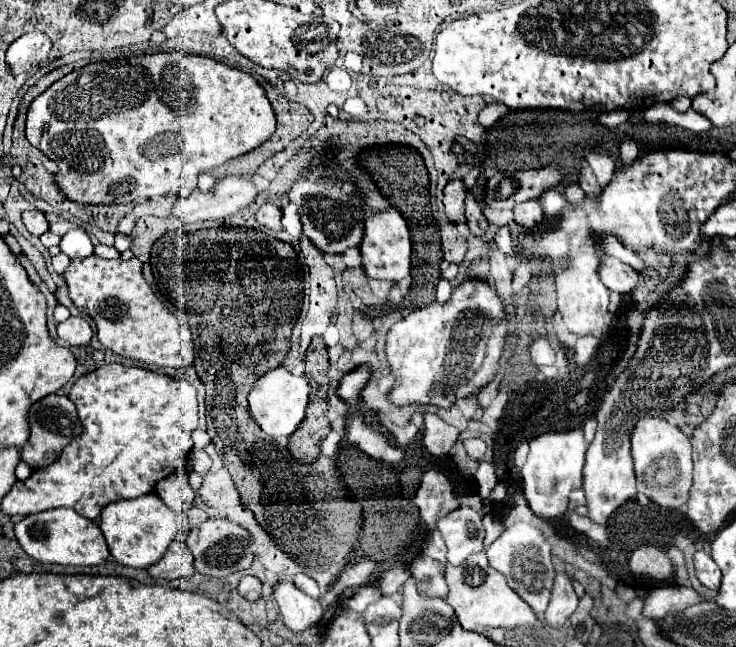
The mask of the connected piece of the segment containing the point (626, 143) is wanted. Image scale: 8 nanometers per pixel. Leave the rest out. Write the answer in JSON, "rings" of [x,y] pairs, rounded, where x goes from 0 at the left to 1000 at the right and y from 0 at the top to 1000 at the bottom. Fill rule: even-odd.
{"rings":[[[855,213],[848,216],[841,226],[841,246],[844,252],[852,255],[860,250],[868,241],[868,232],[864,218]]]}

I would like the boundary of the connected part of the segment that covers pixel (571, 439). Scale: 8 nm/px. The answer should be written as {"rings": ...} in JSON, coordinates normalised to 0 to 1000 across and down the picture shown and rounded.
{"rings":[[[791,665],[774,668],[742,668],[720,680],[720,702],[709,720],[712,767],[723,791],[739,804],[758,801],[772,785],[772,764],[783,754],[791,754],[791,723],[793,702],[799,686],[793,683]]]}

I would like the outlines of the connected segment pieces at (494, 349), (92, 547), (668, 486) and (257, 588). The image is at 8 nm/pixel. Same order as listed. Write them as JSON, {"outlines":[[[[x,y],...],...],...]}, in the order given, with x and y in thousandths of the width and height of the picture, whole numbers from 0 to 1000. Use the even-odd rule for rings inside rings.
{"outlines":[[[[630,433],[611,457],[603,473],[584,470],[568,482],[554,485],[543,498],[538,498],[524,522],[527,560],[533,566],[535,581],[546,581],[546,590],[538,594],[530,606],[535,624],[592,624],[611,628],[625,615],[639,612],[647,600],[660,597],[671,575],[677,572],[677,556],[682,550],[688,522],[688,488],[682,479],[682,467],[674,448],[652,433]]],[[[73,785],[65,791],[35,798],[19,813],[22,835],[38,859],[63,872],[84,875],[136,875],[147,866],[147,841],[128,804],[109,798],[98,785]]],[[[870,646],[859,668],[859,708],[864,720],[867,757],[889,779],[921,788],[935,773],[940,748],[940,689],[938,677],[924,662],[897,646]]],[[[332,890],[332,893],[326,896],[326,903],[323,903],[323,915],[326,915],[334,927],[345,930],[345,927],[353,924],[356,900],[353,900],[348,890]]]]}

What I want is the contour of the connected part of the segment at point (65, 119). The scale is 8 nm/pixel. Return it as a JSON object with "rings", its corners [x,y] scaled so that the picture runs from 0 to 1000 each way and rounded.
{"rings":[[[212,80],[128,96],[90,114],[43,155],[35,182],[35,213],[79,253],[76,281],[95,309],[174,315],[220,300],[242,300],[247,291],[266,291],[266,272],[272,269],[289,272],[296,284],[296,278],[313,270],[302,269],[302,257],[313,247],[321,250],[323,241],[361,219],[372,204],[372,192],[372,170],[356,133],[340,114],[280,87]]]}

